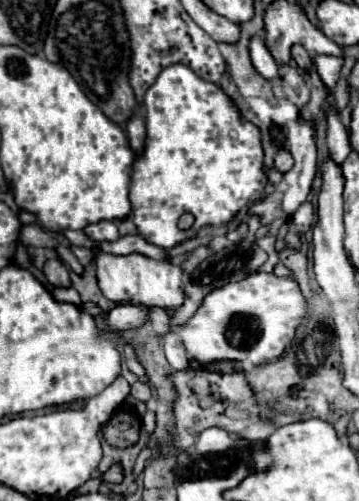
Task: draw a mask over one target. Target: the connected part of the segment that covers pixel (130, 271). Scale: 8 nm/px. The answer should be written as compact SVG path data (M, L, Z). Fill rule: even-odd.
M105 252L95 256L95 262L97 262L97 280L99 280L101 292L117 304L121 304L125 300L131 304L161 306L169 316L173 316L185 302L181 266L173 266L169 262L159 262L159 260L147 258L143 254L113 256L113 254L105 254ZM179 272L181 272L181 282L179 282Z

